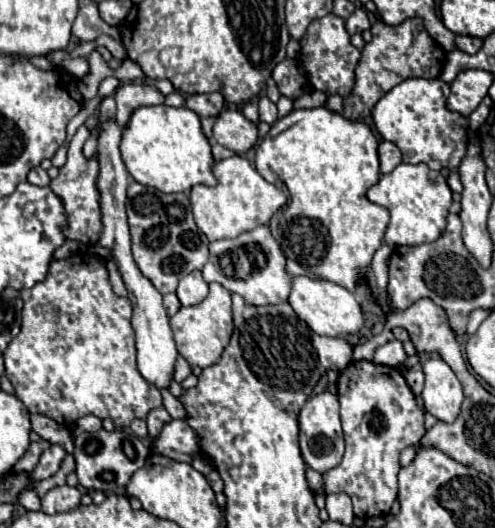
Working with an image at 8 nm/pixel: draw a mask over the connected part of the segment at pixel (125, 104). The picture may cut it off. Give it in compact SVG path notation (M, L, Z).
M123 84L117 88L115 92L115 100L117 100L117 116L115 120L125 126L131 112L139 106L153 106L153 104L163 104L163 94L159 90L155 90L153 86L145 86L145 84Z

